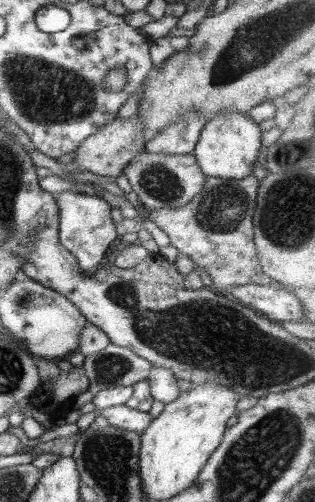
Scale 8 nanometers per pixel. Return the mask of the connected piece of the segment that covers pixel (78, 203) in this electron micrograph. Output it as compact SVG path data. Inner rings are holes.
M70 191L60 192L55 196L59 207L59 241L78 261L81 271L93 272L102 267L107 249L117 239L116 224L111 218L112 206L97 195Z

